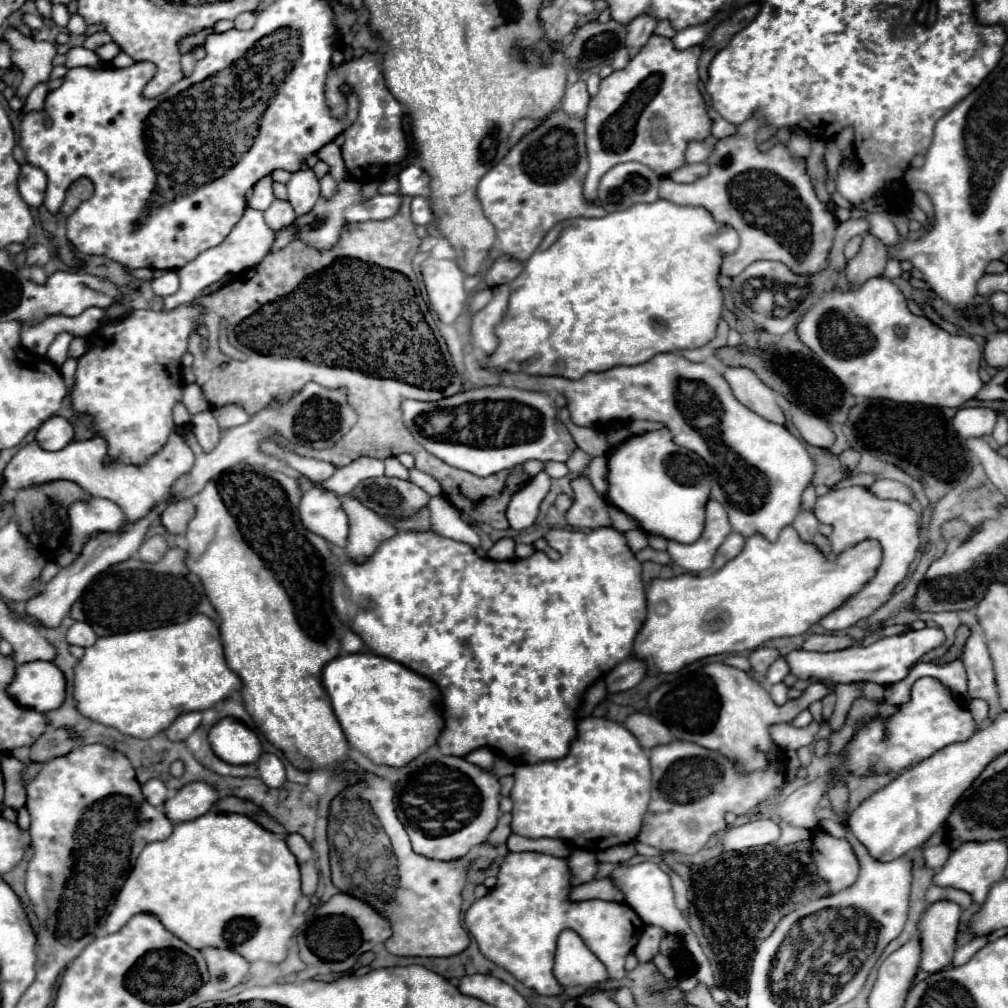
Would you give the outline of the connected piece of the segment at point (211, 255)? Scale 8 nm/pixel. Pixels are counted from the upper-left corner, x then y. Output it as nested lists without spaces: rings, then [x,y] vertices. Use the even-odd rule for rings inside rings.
[[[246,208],[242,220],[234,226],[234,230],[230,232],[230,236],[220,246],[214,246],[214,248],[206,250],[196,260],[188,262],[184,268],[178,270],[180,290],[176,294],[164,298],[164,310],[172,310],[172,308],[176,308],[180,304],[192,302],[194,298],[198,298],[198,294],[204,288],[208,288],[214,282],[220,282],[226,274],[240,274],[244,270],[250,270],[252,266],[256,266],[268,254],[268,250],[270,250],[270,246],[274,242],[274,236],[276,236],[276,232],[268,230],[268,226],[266,226],[260,210]]]

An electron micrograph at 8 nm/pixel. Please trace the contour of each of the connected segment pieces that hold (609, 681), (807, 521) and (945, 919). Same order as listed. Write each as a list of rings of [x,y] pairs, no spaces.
[[[634,656],[620,662],[614,670],[610,670],[604,676],[604,684],[606,684],[608,694],[618,694],[618,692],[626,692],[626,690],[634,688],[644,678],[644,672],[646,672],[644,662],[636,660]]]
[[[800,512],[798,516],[796,516],[796,520],[794,520],[794,528],[796,528],[796,532],[800,534],[800,538],[804,540],[804,542],[812,542],[812,538],[814,538],[814,534],[818,532],[818,520],[816,520],[816,516],[814,514],[804,514],[804,512]]]
[[[938,900],[926,906],[918,922],[918,942],[922,946],[920,968],[928,974],[950,966],[962,908],[950,900]]]

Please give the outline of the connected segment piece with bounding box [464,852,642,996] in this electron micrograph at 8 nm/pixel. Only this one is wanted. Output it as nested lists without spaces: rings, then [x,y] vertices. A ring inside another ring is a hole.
[[[510,852],[498,872],[498,884],[476,900],[464,916],[464,924],[474,936],[480,952],[494,964],[508,970],[524,986],[544,996],[576,996],[586,988],[562,990],[552,974],[556,938],[562,930],[574,930],[586,946],[606,964],[610,980],[624,976],[624,962],[634,950],[640,934],[640,916],[624,902],[606,900],[570,900],[572,885],[566,860],[542,852]]]

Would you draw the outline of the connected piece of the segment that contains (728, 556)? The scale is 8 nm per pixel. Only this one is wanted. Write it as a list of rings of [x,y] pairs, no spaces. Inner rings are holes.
[[[732,532],[732,534],[724,540],[724,544],[718,548],[718,552],[716,552],[716,556],[714,556],[714,564],[712,564],[710,570],[720,570],[728,560],[732,560],[734,556],[740,554],[742,546],[744,546],[744,536],[738,534],[738,532]]]

